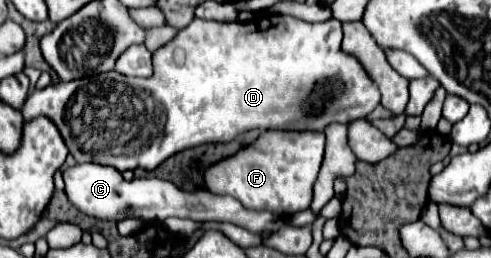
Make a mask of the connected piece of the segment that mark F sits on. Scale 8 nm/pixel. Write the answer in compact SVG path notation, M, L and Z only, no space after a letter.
M267 130L237 154L211 164L203 176L205 186L213 194L229 194L237 198L249 210L271 210L281 218L291 218L295 212L301 212L311 204L323 148L323 132Z

